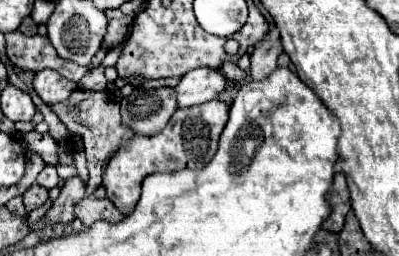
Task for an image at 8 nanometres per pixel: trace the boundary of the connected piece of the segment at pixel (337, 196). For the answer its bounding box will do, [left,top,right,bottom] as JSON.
[322,173,350,233]

